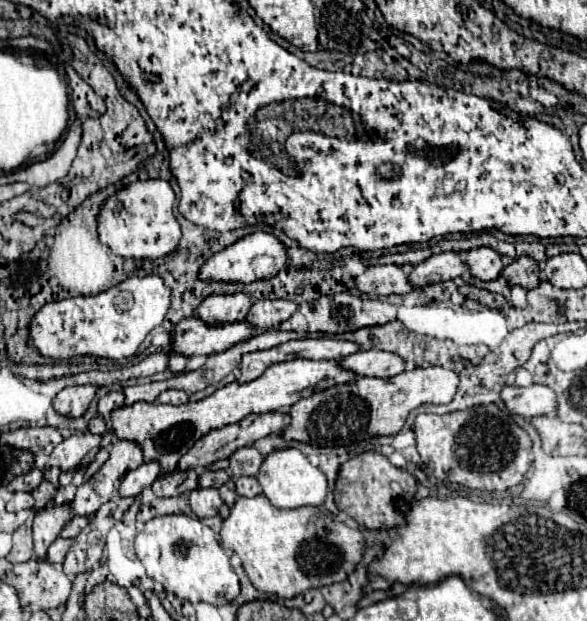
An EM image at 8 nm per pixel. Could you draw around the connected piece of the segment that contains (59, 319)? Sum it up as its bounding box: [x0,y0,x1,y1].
[29,276,171,360]

